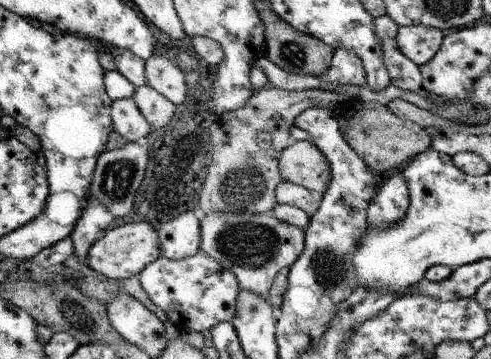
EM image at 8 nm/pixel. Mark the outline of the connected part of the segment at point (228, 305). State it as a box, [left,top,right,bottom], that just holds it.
[135,250,239,332]

